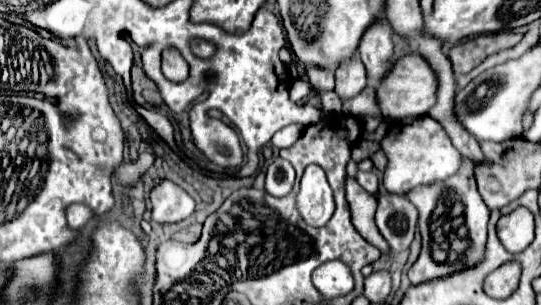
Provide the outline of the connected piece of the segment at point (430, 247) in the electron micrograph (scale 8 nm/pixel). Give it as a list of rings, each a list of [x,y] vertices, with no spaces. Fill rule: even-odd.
[[[463,158],[461,172],[445,180],[445,184],[433,184],[433,188],[415,188],[407,196],[407,200],[413,202],[419,210],[419,228],[423,236],[421,254],[409,270],[409,280],[413,286],[445,278],[481,264],[485,258],[489,208],[477,190],[473,164],[469,164],[469,160]]]

